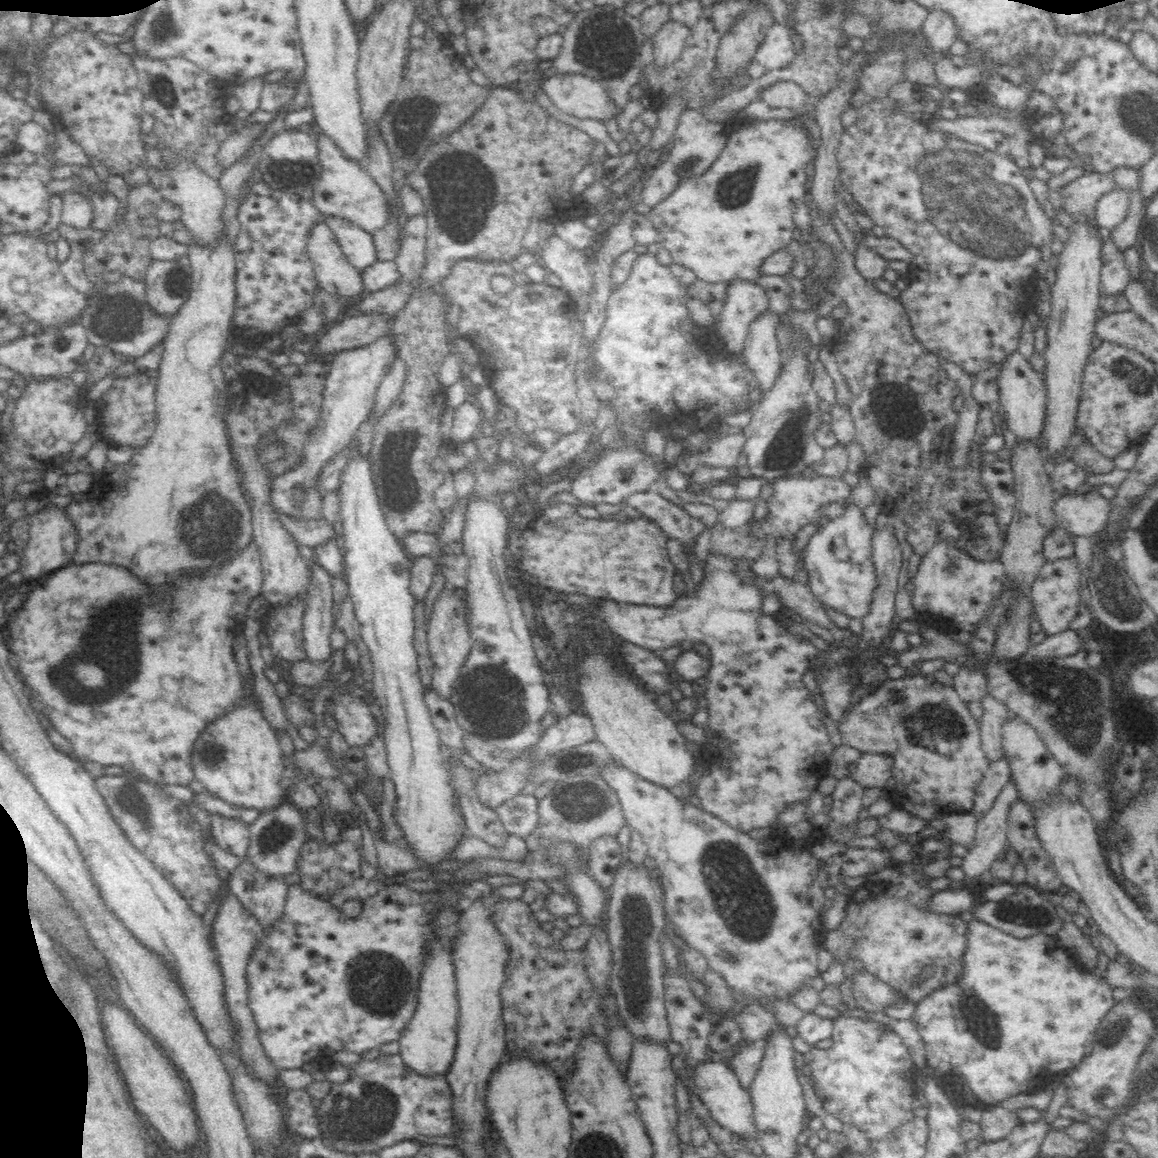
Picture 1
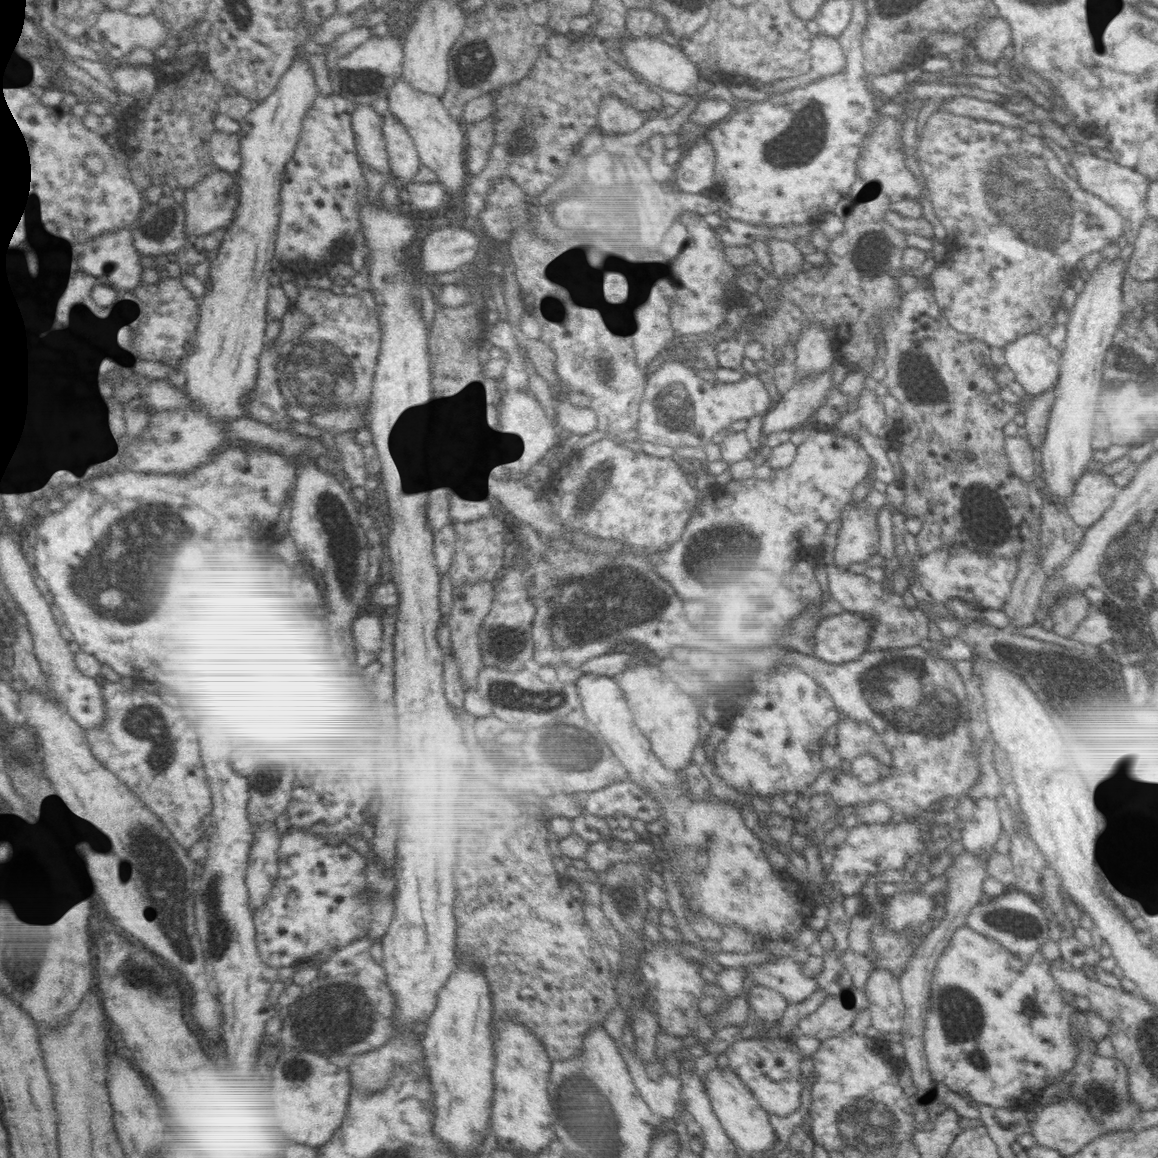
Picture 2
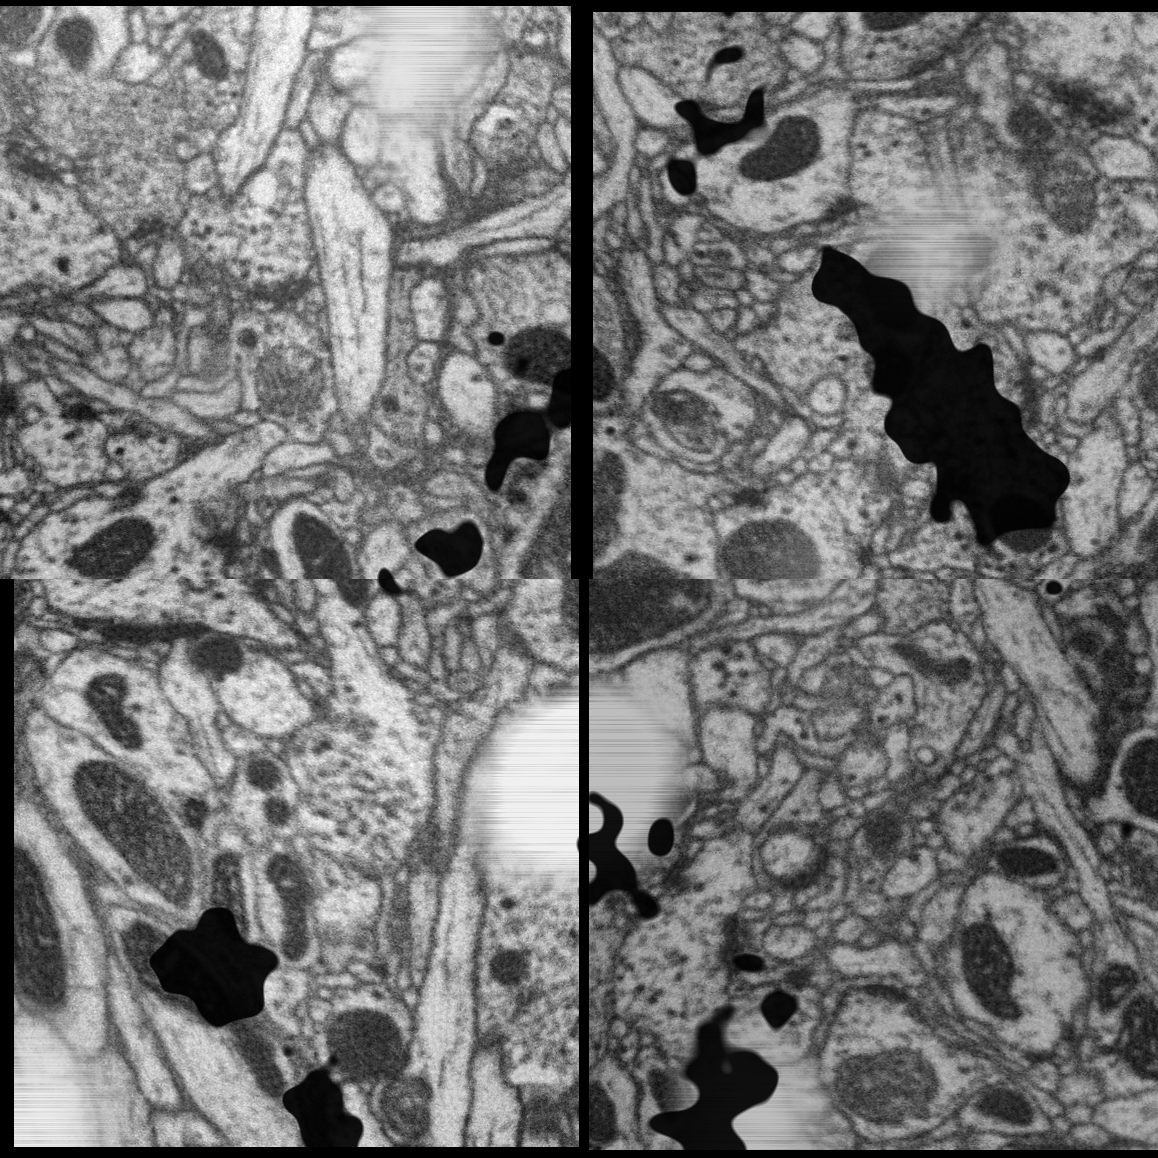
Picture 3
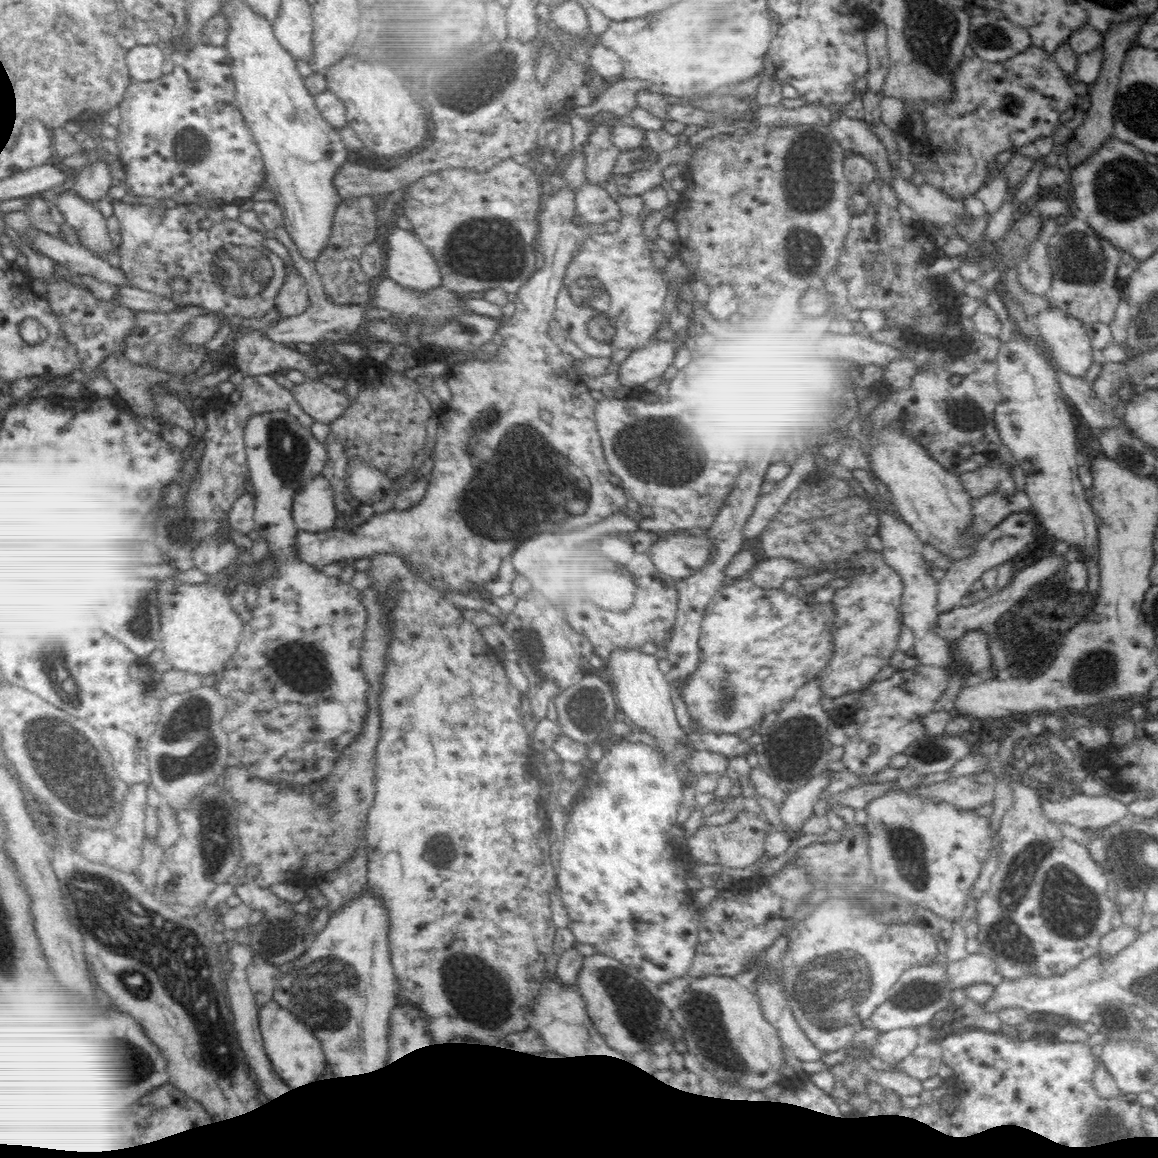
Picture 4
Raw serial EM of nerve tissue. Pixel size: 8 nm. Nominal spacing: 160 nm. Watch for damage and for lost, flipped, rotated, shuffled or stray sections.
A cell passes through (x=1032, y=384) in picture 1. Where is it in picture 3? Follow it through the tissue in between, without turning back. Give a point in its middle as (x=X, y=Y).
(x=1051, y=350)

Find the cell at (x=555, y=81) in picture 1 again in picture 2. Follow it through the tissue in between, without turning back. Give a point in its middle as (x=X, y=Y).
(x=652, y=58)

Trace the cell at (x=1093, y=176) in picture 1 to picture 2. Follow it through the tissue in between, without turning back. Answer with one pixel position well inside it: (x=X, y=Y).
(x=1126, y=190)

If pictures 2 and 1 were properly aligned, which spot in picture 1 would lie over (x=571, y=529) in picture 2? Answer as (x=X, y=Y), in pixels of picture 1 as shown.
(x=538, y=590)

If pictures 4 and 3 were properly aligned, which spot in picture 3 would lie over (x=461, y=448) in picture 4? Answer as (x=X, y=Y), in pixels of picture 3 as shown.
(x=530, y=573)

